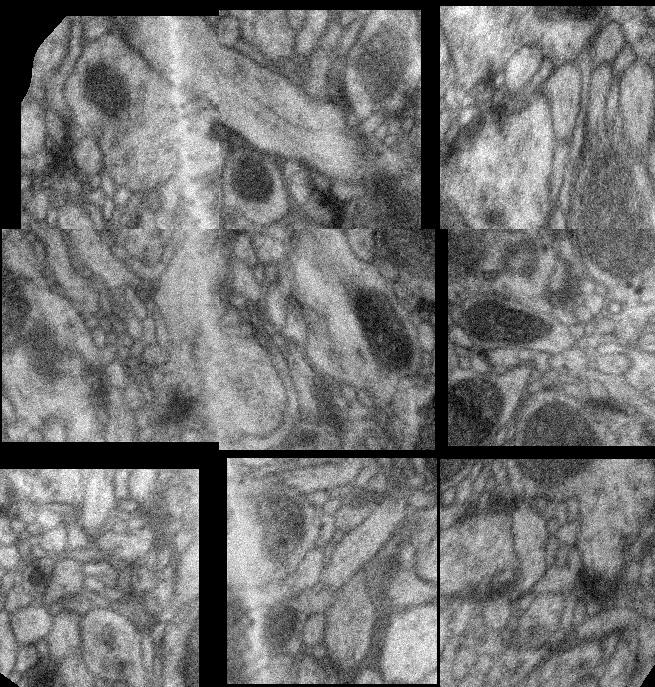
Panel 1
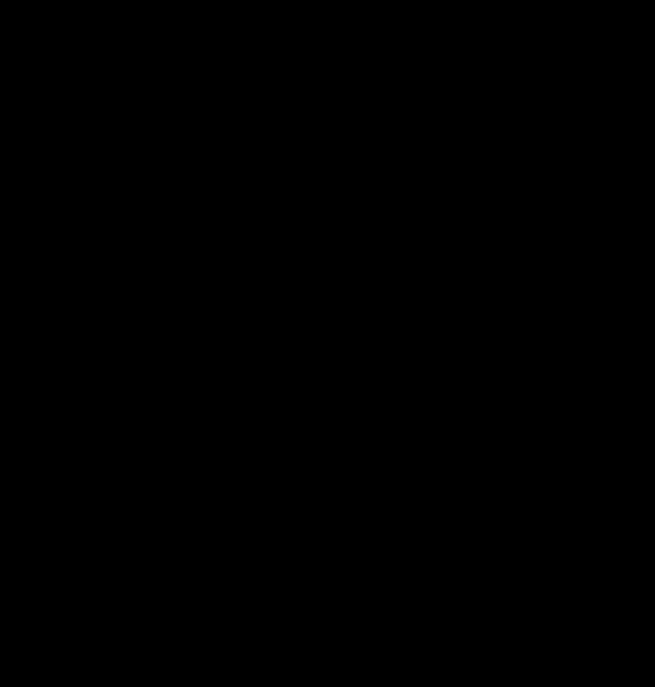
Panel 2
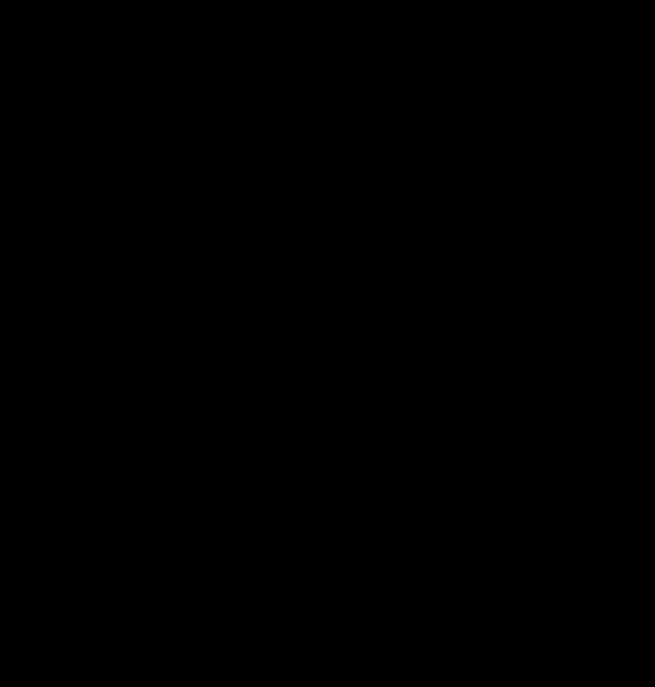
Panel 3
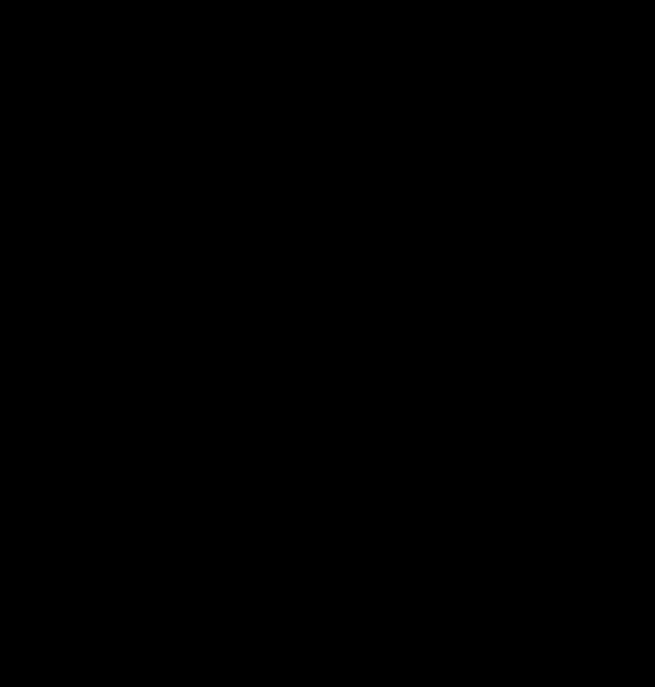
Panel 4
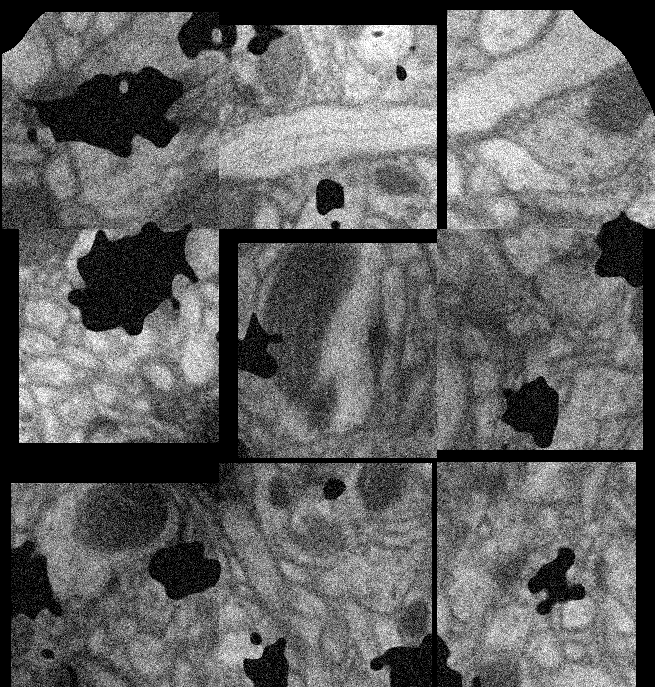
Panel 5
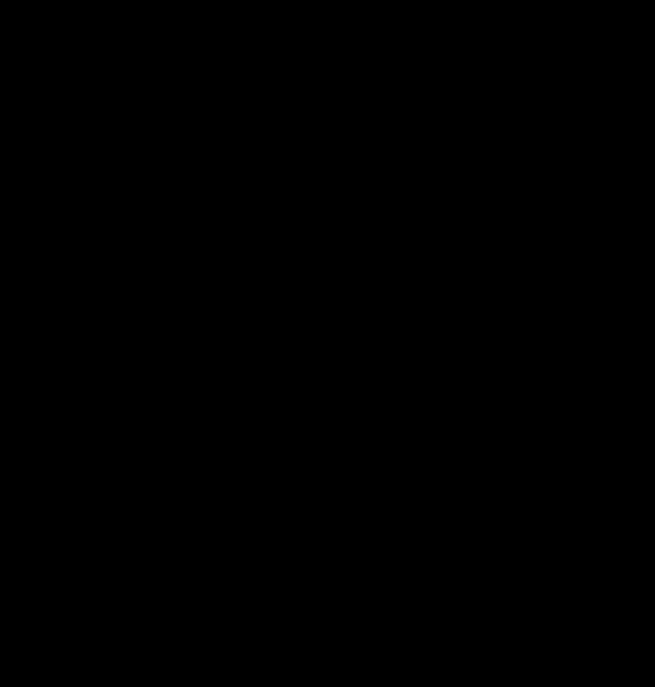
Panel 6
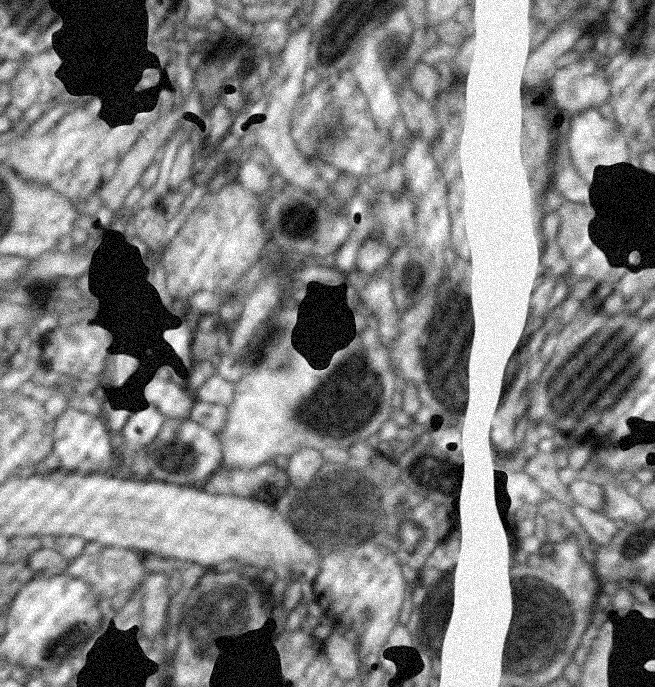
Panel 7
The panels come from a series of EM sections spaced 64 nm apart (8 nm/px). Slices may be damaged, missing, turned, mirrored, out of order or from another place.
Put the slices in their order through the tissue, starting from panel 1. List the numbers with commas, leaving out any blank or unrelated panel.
1, 7, 5

